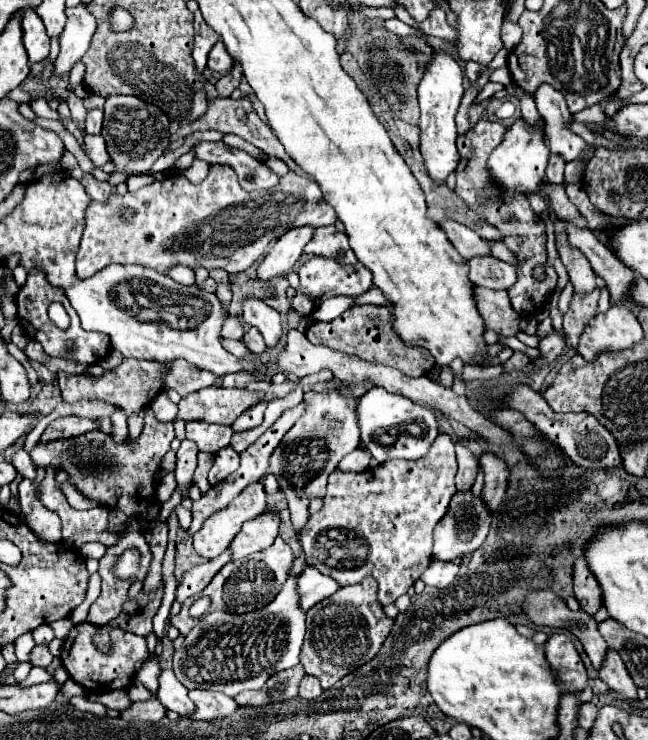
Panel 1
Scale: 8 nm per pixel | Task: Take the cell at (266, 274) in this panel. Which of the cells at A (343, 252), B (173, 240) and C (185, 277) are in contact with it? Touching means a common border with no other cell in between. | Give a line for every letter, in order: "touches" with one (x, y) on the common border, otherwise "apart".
A: touches (309, 240)
B: touches (293, 228)
C: apart

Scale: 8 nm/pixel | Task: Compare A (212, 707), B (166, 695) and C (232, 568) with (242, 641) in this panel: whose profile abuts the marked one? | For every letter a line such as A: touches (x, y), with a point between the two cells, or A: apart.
A: touches (212, 690)
B: touches (179, 680)
C: touches (260, 607)

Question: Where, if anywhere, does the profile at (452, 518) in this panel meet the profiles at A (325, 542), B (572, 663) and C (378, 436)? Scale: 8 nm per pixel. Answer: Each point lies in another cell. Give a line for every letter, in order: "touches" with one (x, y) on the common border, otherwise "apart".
A: touches (437, 522)
B: apart
C: apart

